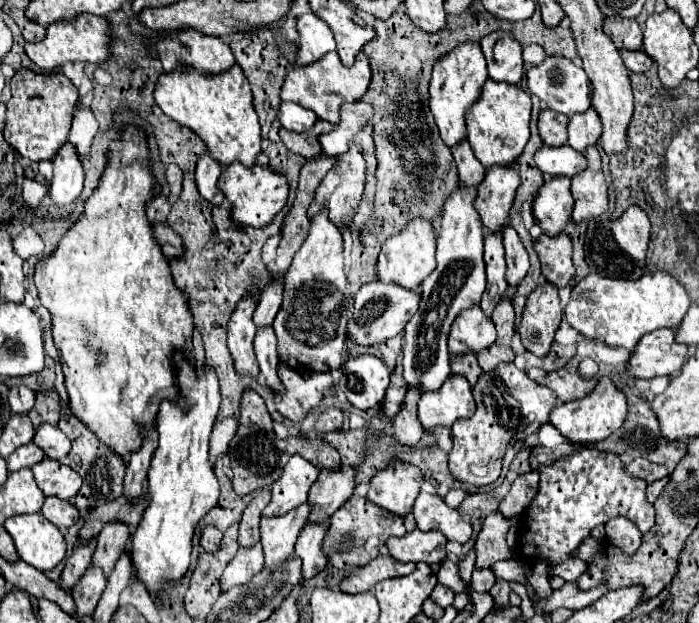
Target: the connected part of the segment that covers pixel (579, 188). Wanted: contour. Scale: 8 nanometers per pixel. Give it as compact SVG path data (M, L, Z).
M596 146L584 150L588 168L572 178L572 196L576 200L572 218L574 222L596 218L608 210L608 186L600 166L600 154Z

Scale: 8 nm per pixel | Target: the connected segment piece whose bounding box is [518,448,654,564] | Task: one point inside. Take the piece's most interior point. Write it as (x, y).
(586, 489)

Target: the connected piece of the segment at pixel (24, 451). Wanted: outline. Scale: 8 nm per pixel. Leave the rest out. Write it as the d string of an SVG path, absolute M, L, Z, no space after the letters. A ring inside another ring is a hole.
M26 444L22 448L18 448L18 452L10 454L8 456L8 470L10 472L16 472L16 470L22 470L22 468L32 468L34 464L38 464L40 460L44 460L44 452L36 446L36 444Z

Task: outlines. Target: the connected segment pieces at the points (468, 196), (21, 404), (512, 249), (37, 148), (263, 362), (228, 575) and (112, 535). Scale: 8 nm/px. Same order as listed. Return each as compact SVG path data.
M460 184L448 200L444 202L442 226L436 240L436 270L422 282L422 306L406 324L406 344L402 348L404 354L404 376L408 386L420 386L422 392L436 390L450 376L448 362L448 332L454 316L458 312L474 306L486 290L486 272L482 258L482 242L484 242L484 226L474 208L476 188Z
M12 386L8 394L8 402L12 412L28 414L34 406L34 392L28 386Z
M504 224L502 226L502 234L504 234L504 248L506 248L506 280L508 284L518 284L528 268L530 268L530 262L528 262L528 254L520 242L520 236L518 232L510 226L510 224Z
M20 68L12 80L12 98L6 102L4 140L22 156L32 162L52 160L58 148L68 140L74 104L78 100L76 86L62 74L40 74L30 68Z
M258 328L254 338L254 350L260 362L260 372L266 376L266 384L272 390L282 390L278 382L278 352L276 352L276 334L272 328Z
M258 542L250 548L240 548L222 574L222 590L234 584L246 584L246 580L250 580L250 576L254 576L254 572L258 572L260 568L264 568L262 544Z
M106 522L102 532L98 534L98 546L92 556L92 564L98 564L102 570L106 570L106 576L114 570L114 564L128 540L128 526L124 522Z

